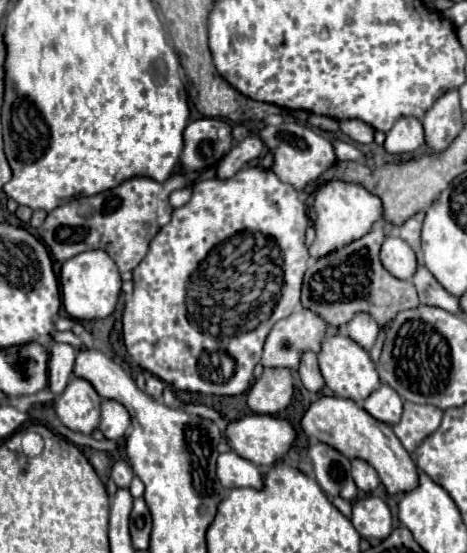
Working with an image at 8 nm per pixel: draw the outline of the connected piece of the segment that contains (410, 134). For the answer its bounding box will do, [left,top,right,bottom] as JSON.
[385,117,423,155]

